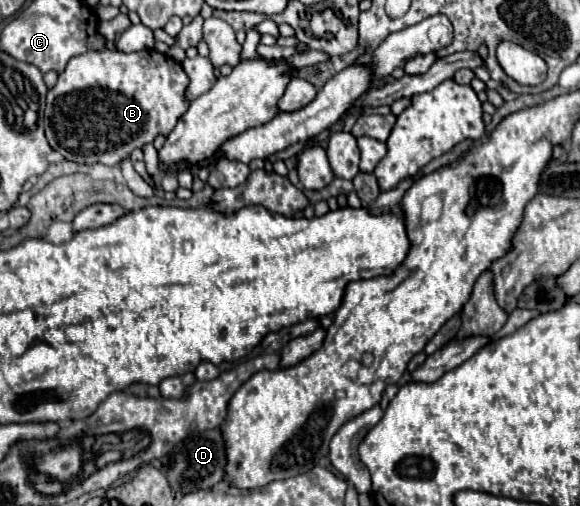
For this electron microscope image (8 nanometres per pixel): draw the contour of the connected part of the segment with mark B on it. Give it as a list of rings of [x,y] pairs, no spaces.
[[[89,50],[81,56],[69,60],[65,72],[59,74],[55,88],[47,92],[47,108],[45,108],[45,134],[53,150],[61,152],[67,160],[79,164],[107,164],[115,166],[125,156],[133,152],[133,148],[143,148],[153,142],[157,134],[167,136],[177,120],[185,114],[189,100],[185,100],[185,88],[189,78],[179,62],[169,58],[167,54],[159,54],[157,50],[141,50],[141,52],[119,52],[119,50]]]

